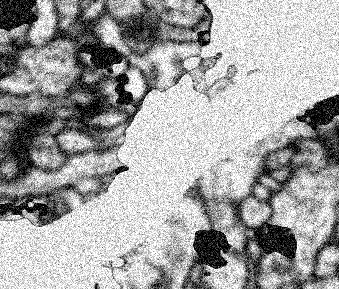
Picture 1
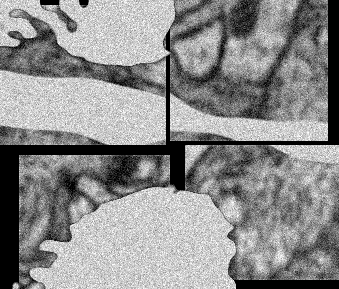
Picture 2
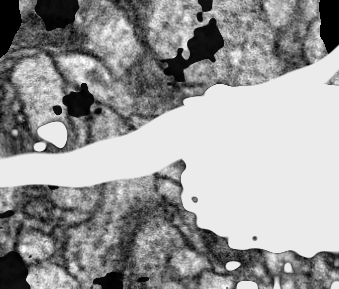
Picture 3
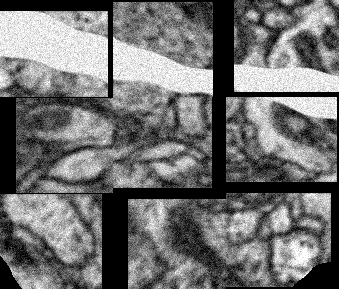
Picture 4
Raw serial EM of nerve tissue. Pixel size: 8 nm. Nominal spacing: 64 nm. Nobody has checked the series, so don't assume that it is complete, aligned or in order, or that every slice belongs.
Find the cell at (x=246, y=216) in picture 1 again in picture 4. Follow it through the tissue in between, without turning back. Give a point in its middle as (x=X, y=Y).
(x=191, y=122)

